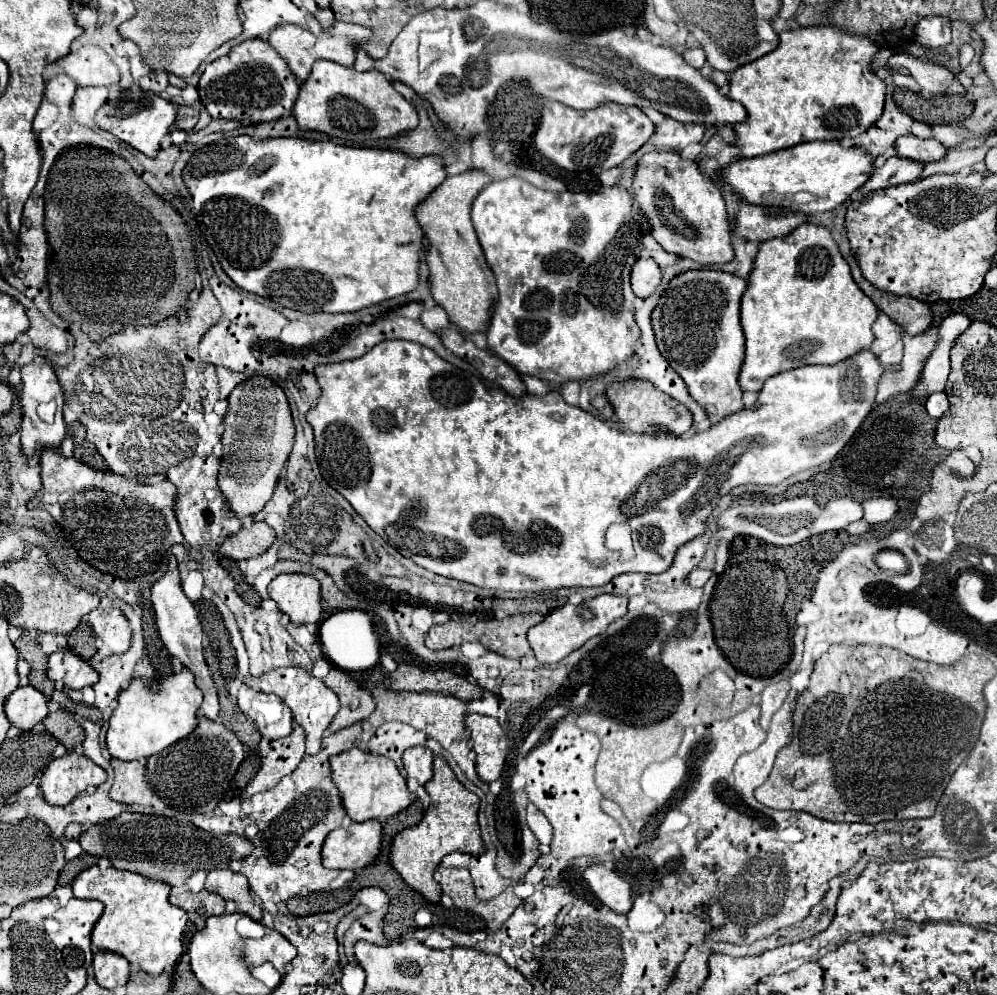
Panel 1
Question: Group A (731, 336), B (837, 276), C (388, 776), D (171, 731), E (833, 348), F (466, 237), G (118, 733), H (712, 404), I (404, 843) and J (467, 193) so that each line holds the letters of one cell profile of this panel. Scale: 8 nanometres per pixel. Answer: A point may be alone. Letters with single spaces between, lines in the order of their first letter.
A H
B E
C
D G
F J
I

